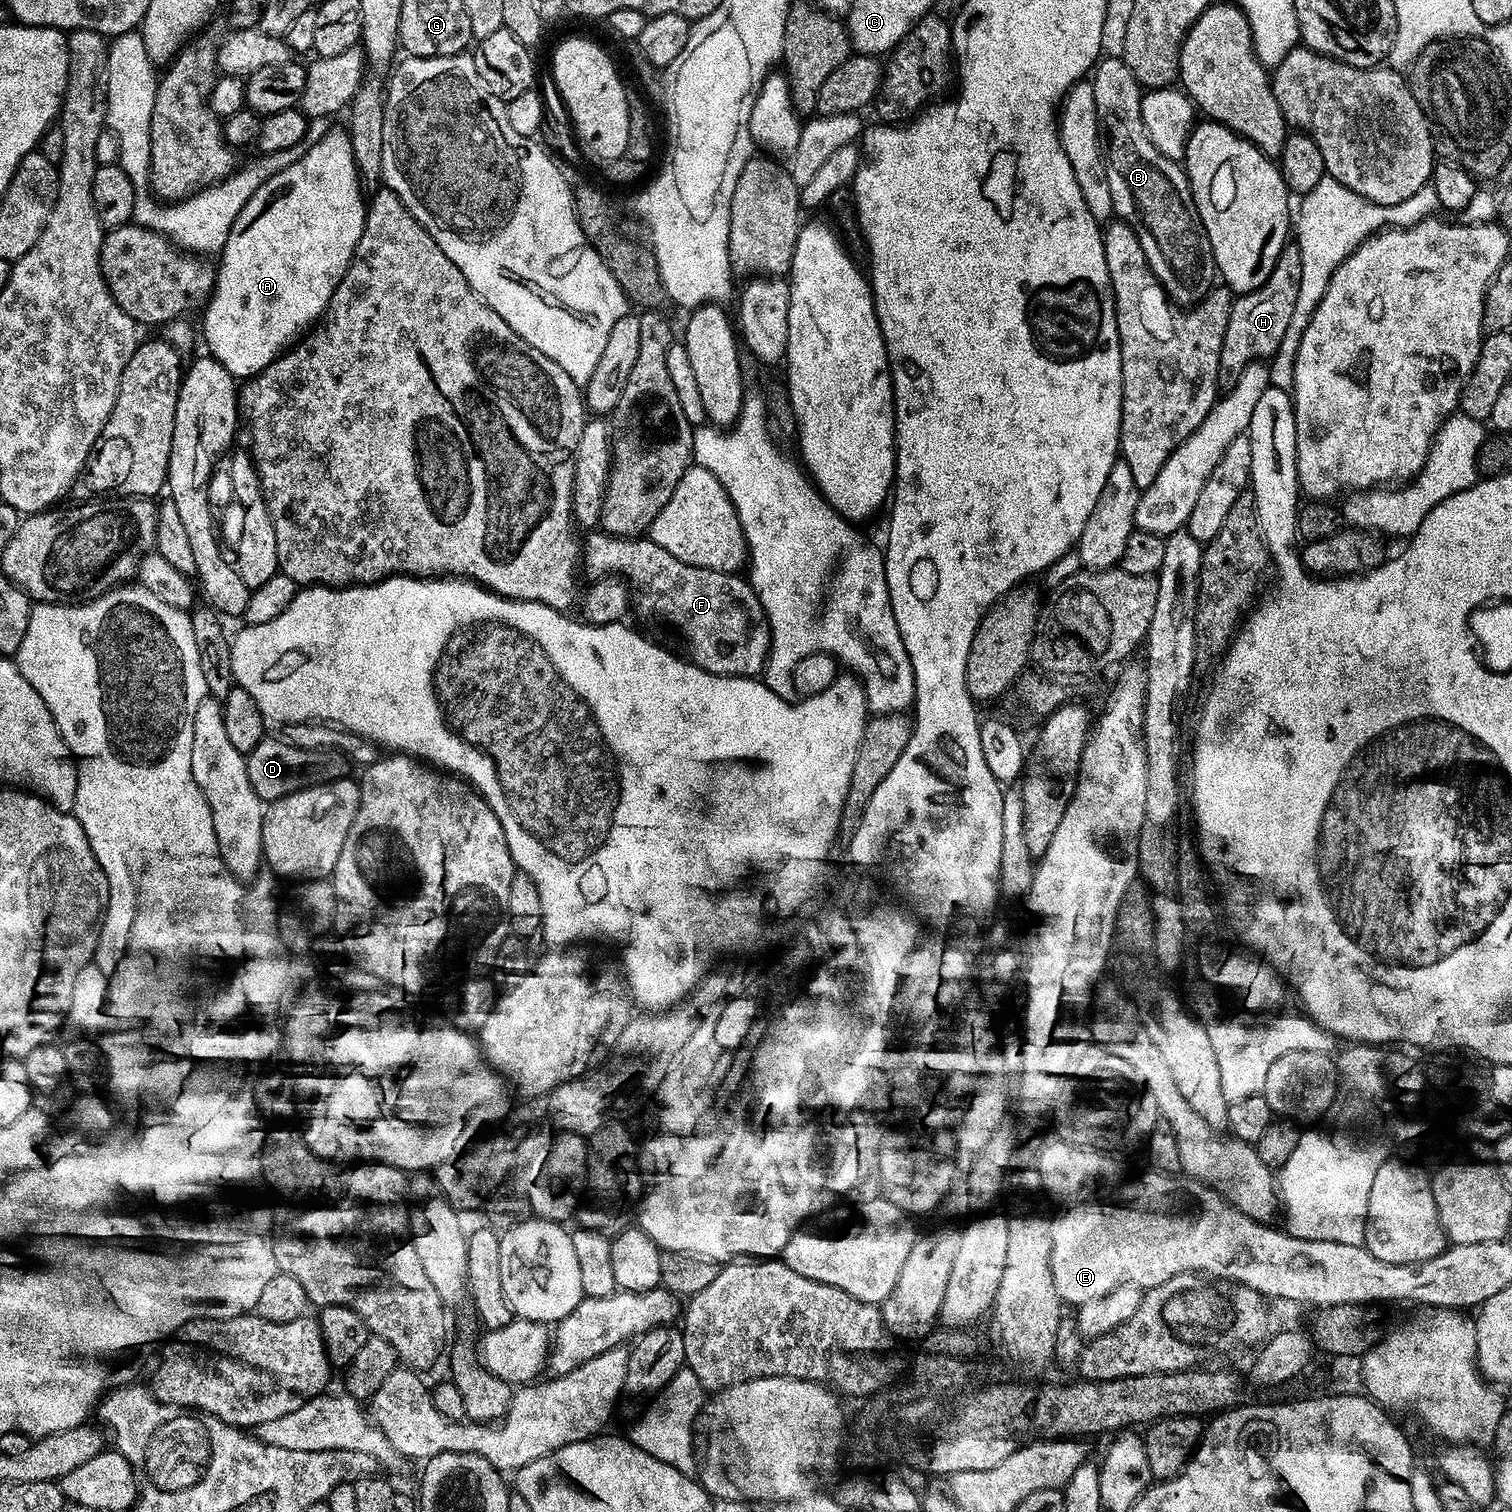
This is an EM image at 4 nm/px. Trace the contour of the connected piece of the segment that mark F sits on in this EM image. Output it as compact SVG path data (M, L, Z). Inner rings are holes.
M603 530L593 531L589 536L592 537L585 539L582 544L583 567L588 567L593 578L623 577L631 591L631 607L635 614L637 612L648 620L657 616L658 619L669 620L674 627L680 628L689 650L692 651L691 663L715 676L737 676L743 680L763 677L768 666L768 656L772 652L772 627L760 595L749 581L747 584L743 580L743 575L716 573L714 570L696 569L686 565L662 546L656 545L651 538L622 540Z

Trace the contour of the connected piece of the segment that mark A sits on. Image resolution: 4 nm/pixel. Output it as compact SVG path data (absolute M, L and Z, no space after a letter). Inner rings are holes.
M347 131L332 132L329 136L322 137L313 148L309 147L301 160L294 162L294 166L282 170L282 174L266 181L258 190L258 194L254 194L254 198L250 198L250 202L246 202L246 210L242 210L242 214L238 214L238 222L234 222L234 226L230 230L230 238L218 260L216 289L212 291L212 298L202 312L202 317L204 316L204 336L202 332L202 340L208 343L207 351L215 360L222 362L222 366L226 366L226 370L230 370L230 374L236 377L237 381L247 382L267 370L278 357L289 351L328 311L328 304L334 298L338 286L348 273L348 268L351 266L358 250L358 242L362 242L362 234L366 230L369 205L366 203L366 196L364 200L363 190L365 191L362 187L360 168L356 165L351 135Z

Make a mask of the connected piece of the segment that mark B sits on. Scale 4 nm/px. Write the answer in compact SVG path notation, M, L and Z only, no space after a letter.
M1101 59L1094 69L1094 79L1091 83L1094 86L1094 98L1098 98L1100 126L1107 136L1106 159L1110 174L1110 194L1114 194L1114 213L1134 230L1168 299L1181 309L1191 309L1201 304L1217 287L1218 269L1210 238L1206 234L1206 226L1202 222L1202 214L1194 202L1187 171L1177 161L1166 158L1166 154L1162 154L1162 150L1158 150L1158 146L1150 142L1146 122L1142 122L1142 102L1145 93L1141 84L1134 78L1130 66L1126 66L1123 59Z

